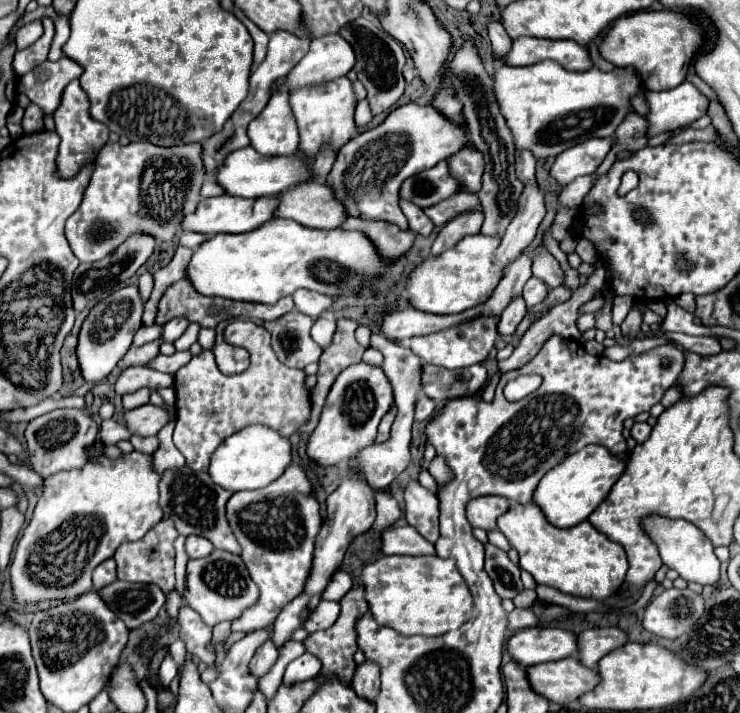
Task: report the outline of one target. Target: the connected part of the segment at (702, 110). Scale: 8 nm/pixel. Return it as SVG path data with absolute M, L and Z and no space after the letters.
M684 81L668 91L648 91L646 99L650 103L650 115L646 117L650 121L650 137L690 125L706 115L710 105L710 99L690 81Z

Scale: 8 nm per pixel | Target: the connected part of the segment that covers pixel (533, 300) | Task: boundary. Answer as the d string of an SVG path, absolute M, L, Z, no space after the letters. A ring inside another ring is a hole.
M536 277L528 279L528 283L524 285L524 301L526 301L528 307L542 303L546 299L546 295L548 295L548 287Z

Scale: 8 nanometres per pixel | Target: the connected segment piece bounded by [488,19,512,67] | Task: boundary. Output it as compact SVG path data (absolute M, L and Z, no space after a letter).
M492 19L492 21L488 23L488 35L490 35L490 41L492 41L494 55L498 57L496 65L498 65L498 67L500 67L500 65L506 65L506 63L502 61L502 57L508 53L508 47L512 47L510 35L504 31L504 27L500 25L500 21L496 21L496 19Z

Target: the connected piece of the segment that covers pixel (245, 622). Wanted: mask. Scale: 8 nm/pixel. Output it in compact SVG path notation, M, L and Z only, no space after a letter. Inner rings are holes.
M288 465L284 475L280 475L280 479L272 481L268 487L264 489L256 489L256 491L238 491L234 493L228 503L226 503L226 515L228 515L228 523L242 547L242 561L246 563L252 581L258 585L260 589L260 599L254 607L246 609L242 613L240 619L236 619L232 623L232 631L244 631L244 633L252 633L256 629L264 629L268 625L274 623L276 615L294 599L304 591L306 579L310 575L312 569L312 553L314 553L314 541L316 535L322 527L322 519L320 519L320 507L318 501L312 495L312 485L306 477L306 473L298 467L298 465Z

